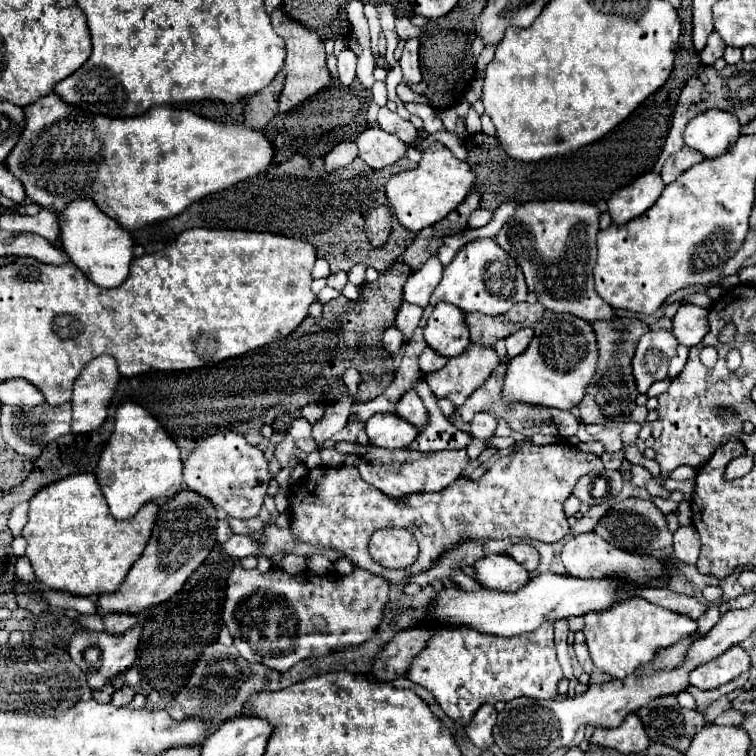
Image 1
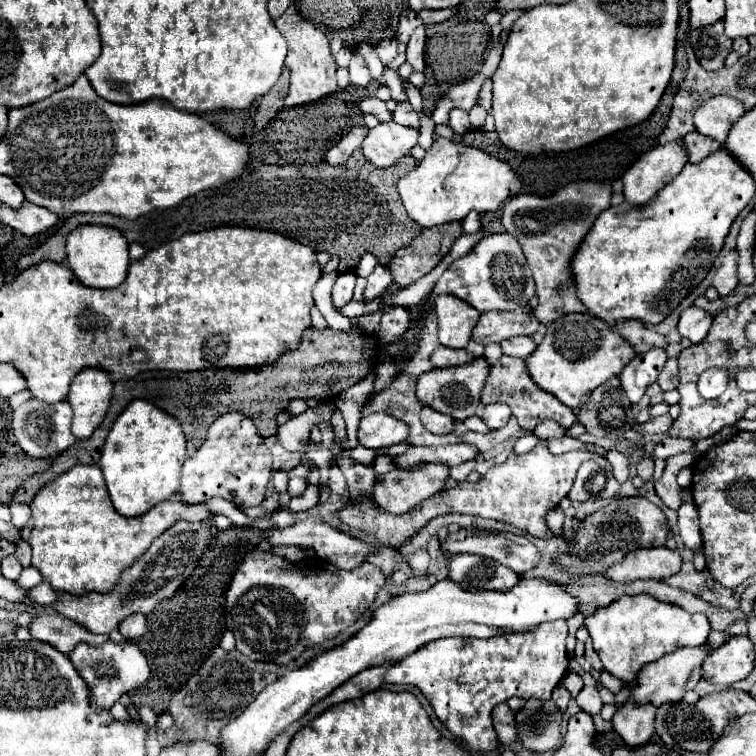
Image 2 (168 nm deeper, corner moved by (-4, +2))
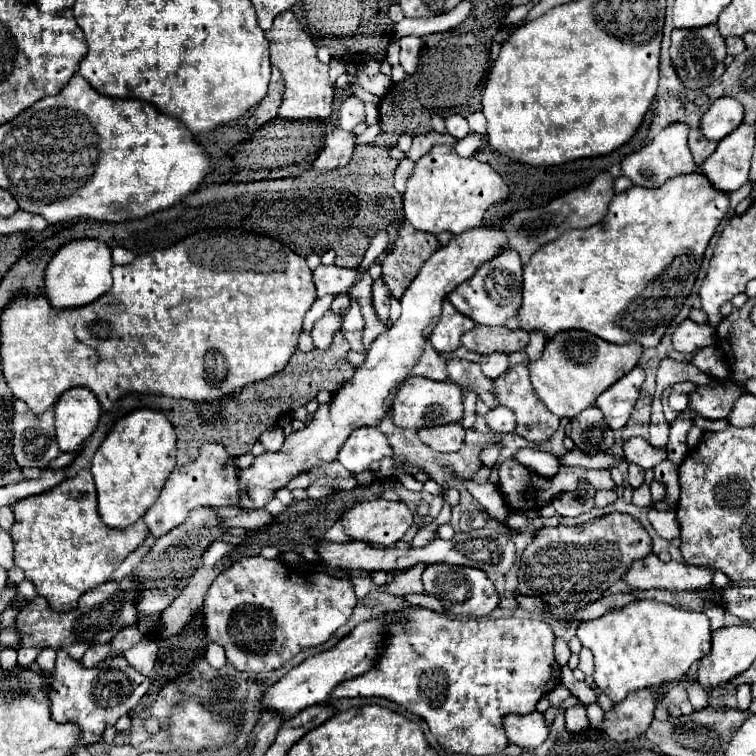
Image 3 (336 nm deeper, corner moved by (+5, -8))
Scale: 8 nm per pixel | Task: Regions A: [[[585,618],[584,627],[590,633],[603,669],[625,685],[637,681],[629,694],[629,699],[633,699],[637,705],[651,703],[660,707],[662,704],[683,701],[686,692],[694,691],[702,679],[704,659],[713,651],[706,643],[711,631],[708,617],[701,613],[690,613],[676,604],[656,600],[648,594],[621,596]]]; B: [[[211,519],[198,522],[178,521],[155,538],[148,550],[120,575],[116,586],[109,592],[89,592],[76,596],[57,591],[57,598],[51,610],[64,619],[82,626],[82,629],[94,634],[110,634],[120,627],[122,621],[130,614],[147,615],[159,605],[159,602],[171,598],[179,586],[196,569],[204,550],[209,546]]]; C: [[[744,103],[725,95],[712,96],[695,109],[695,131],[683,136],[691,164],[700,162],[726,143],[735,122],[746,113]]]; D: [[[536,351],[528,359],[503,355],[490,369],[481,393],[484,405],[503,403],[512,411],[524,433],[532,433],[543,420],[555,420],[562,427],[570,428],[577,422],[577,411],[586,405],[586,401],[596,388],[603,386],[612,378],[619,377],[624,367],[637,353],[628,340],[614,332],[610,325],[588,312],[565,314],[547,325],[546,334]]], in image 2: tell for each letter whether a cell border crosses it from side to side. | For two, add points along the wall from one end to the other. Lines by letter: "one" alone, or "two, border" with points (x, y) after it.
A: two, border (705, 643), (680, 647), (646, 663), (637, 673), (636, 680)
B: one
C: two, border (695, 131), (712, 137), (722, 145)
D: two, border (526, 359), (527, 372), (532, 380), (541, 389), (551, 393), (576, 413)

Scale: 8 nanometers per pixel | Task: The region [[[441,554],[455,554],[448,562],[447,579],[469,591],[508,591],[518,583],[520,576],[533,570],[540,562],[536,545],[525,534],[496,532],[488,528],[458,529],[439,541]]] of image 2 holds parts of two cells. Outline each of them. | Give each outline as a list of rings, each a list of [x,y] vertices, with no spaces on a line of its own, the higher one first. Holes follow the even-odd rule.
[[[468,528],[458,529],[457,532],[450,532],[445,540],[439,541],[441,554],[474,554],[481,558],[490,558],[495,562],[500,562],[509,570],[513,570],[520,576],[525,572],[533,570],[540,562],[540,554],[536,545],[530,541],[525,534],[513,534],[512,532],[496,532],[488,528]]]
[[[458,554],[446,562],[447,579],[469,591],[508,591],[520,575],[500,562],[474,554]]]

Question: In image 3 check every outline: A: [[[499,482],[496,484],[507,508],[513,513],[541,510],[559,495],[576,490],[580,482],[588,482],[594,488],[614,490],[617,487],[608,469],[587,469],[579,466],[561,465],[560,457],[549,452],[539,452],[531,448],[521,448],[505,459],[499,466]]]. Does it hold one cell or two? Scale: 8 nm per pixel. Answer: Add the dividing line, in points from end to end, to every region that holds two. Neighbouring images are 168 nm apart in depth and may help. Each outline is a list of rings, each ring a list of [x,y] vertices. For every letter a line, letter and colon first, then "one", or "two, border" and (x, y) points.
A: two, border (512, 456), (531, 471), (543, 476), (553, 475), (562, 465)

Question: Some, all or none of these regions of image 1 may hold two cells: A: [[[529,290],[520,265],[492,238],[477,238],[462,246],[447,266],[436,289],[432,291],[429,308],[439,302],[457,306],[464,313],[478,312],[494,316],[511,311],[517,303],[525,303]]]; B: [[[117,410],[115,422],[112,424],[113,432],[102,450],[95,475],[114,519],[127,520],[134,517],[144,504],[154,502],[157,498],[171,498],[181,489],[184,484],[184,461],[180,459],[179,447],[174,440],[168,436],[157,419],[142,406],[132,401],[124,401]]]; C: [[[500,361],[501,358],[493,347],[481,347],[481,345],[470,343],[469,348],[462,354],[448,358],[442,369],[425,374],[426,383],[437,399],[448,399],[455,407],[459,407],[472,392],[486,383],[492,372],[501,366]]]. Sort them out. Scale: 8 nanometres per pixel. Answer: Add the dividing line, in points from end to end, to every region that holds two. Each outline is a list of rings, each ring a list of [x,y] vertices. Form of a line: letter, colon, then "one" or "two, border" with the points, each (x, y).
A: one
B: one
C: one

